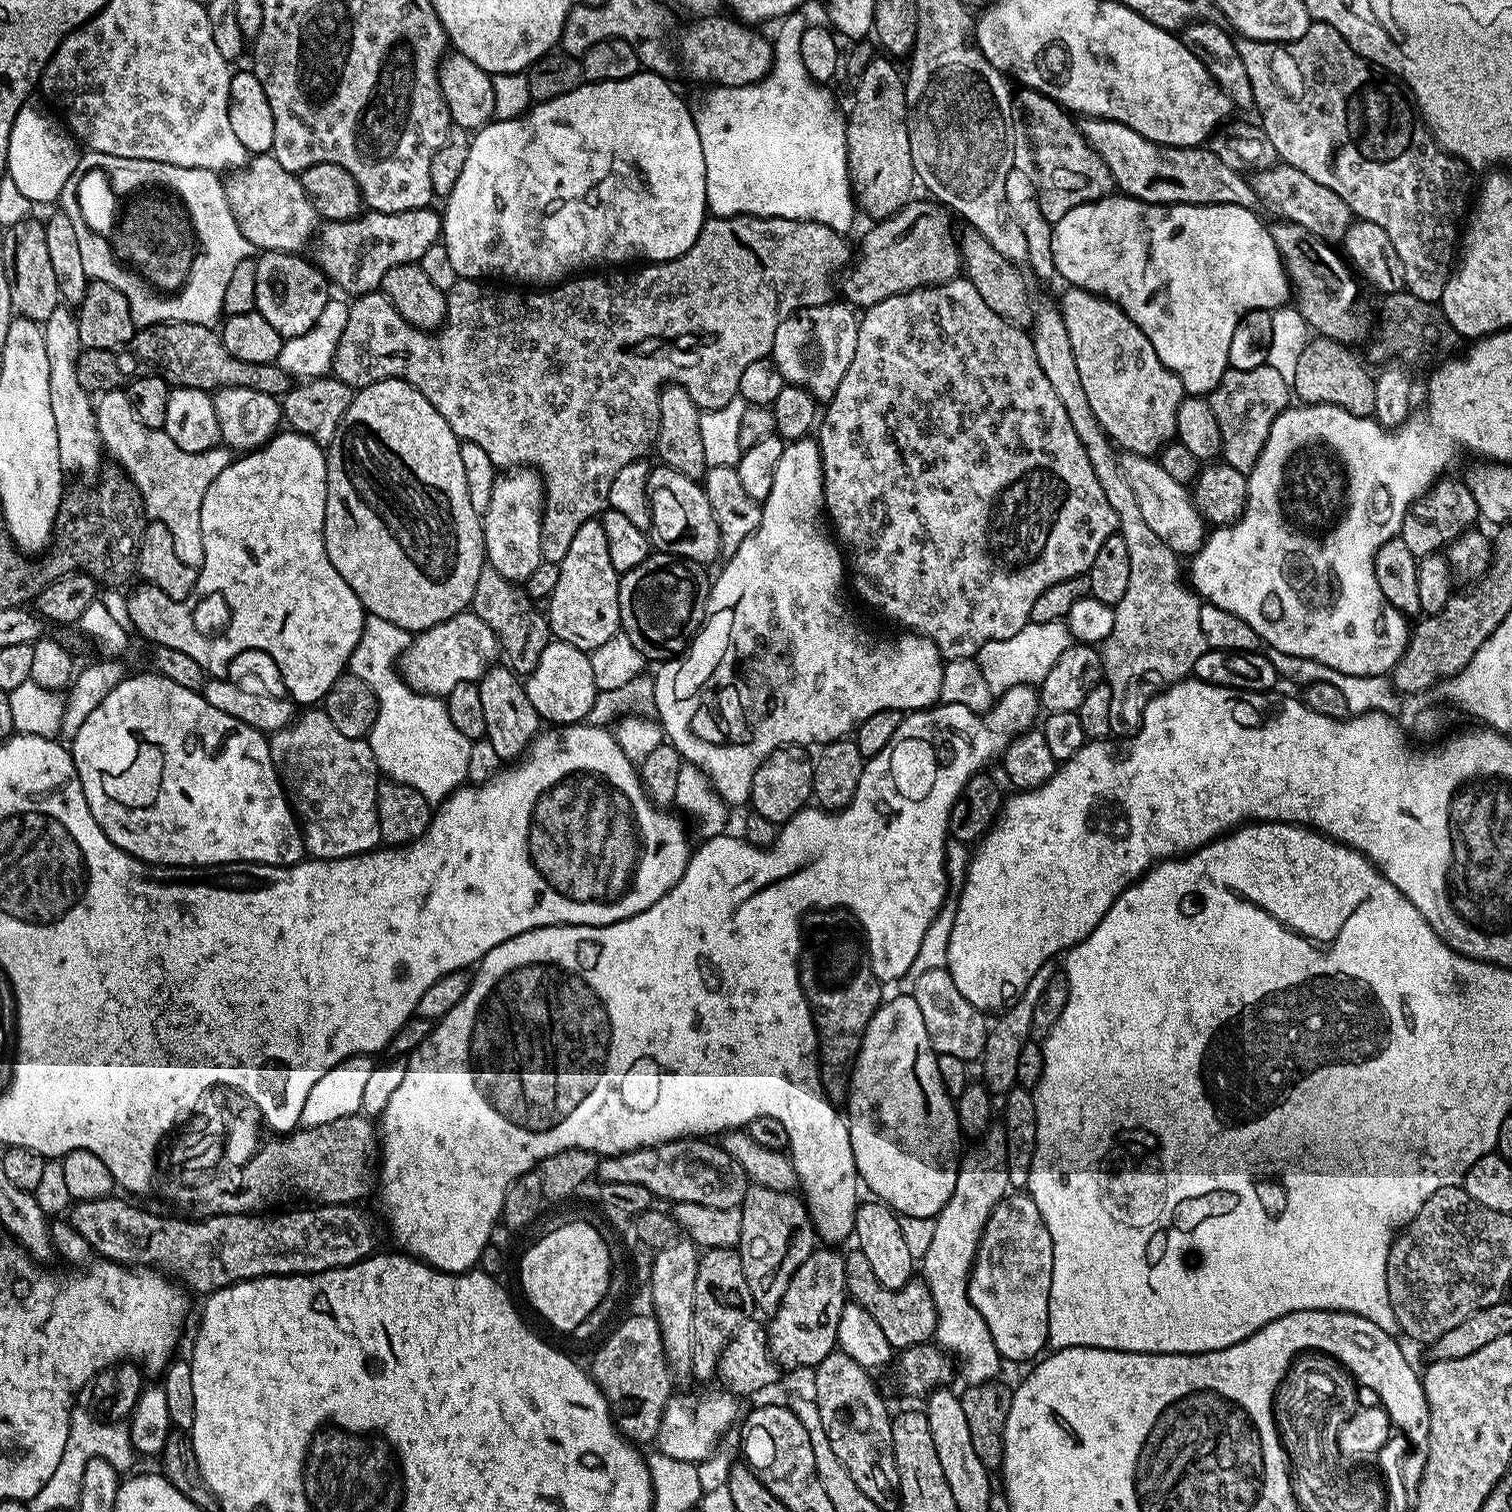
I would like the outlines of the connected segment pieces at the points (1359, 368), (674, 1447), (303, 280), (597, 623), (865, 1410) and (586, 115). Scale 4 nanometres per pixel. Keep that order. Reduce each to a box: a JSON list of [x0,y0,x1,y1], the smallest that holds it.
[[1290,335,1376,416],[655,1390,737,1465],[256,251,330,337],[546,519,621,654],[814,1350,898,1510],[442,70,706,286]]

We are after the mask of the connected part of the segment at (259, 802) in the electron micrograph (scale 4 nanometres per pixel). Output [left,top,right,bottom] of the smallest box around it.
[70,670,305,868]

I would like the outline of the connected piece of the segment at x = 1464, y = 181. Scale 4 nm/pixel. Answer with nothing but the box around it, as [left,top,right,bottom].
[1236,22,1474,304]

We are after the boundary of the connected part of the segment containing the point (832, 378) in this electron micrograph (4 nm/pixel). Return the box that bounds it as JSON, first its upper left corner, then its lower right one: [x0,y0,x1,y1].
[770,302,858,402]

